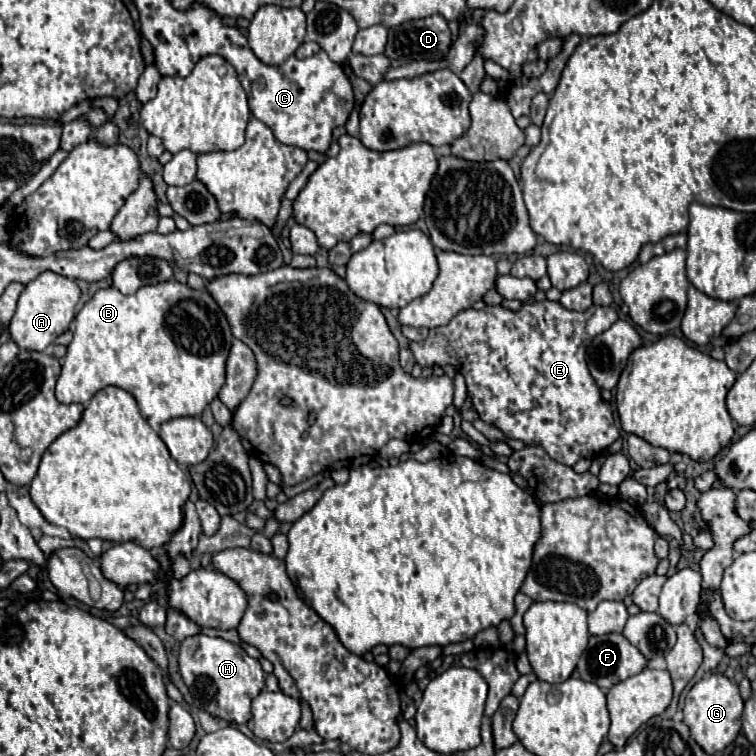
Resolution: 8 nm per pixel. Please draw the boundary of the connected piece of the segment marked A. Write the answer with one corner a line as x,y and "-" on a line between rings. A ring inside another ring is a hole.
53,271
41,273
25,287
25,291
19,297
17,311
9,325
11,339
17,343
19,349
45,351
47,345
51,345
59,335
63,335
69,329
75,317
75,307
79,303
79,297
81,297
81,289
73,279
57,275

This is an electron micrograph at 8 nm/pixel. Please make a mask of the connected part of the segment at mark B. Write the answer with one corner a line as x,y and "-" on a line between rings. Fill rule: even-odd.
175,279
141,287
133,295
123,295
115,287
107,287
93,295
93,299
77,313
73,323
73,341
67,347
55,389
55,397
61,403
87,405
99,389
115,385
137,399
141,415
155,431
159,431
165,421
177,417
199,417
223,387
233,333
227,317
207,291
191,289
187,283

